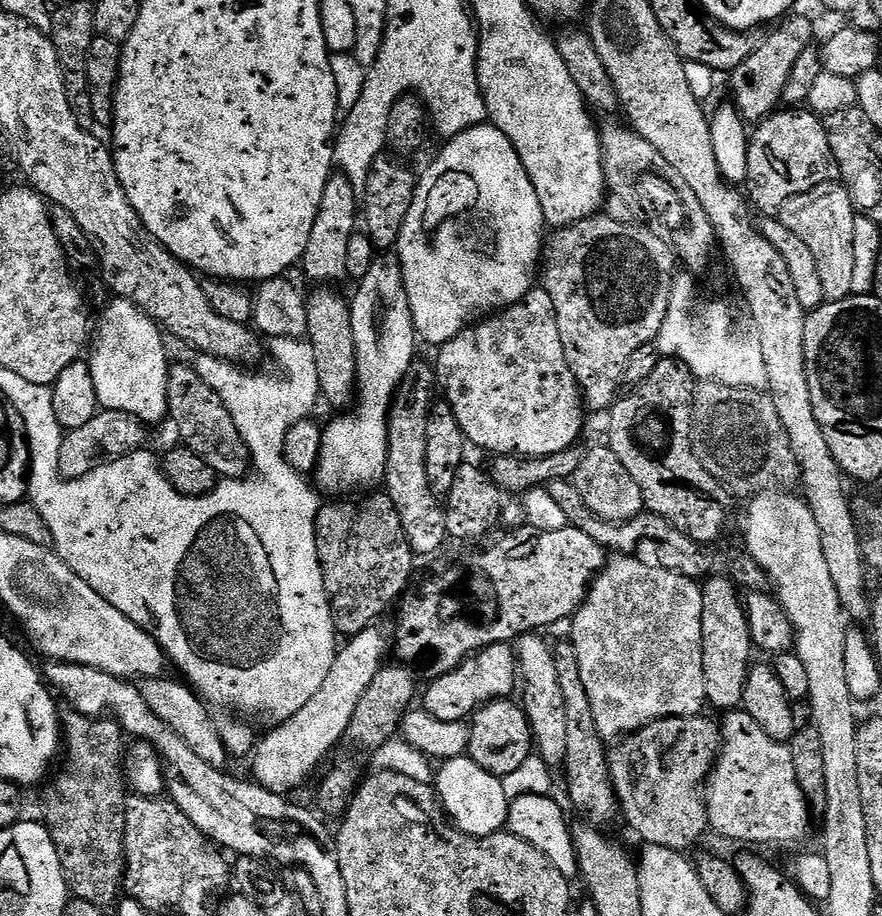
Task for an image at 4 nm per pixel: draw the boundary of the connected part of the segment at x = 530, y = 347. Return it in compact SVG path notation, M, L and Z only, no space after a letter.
M542 286L533 287L531 292L526 294L517 304L512 304L505 308L499 314L493 314L479 322L464 328L453 340L447 340L444 344L439 345L440 352L434 359L434 376L444 387L443 399L452 408L454 417L457 418L458 426L464 432L464 437L469 445L477 444L480 448L485 448L488 454L497 456L549 456L550 454L562 454L573 444L581 439L580 431L584 428L584 412L586 405L580 394L580 383L574 378L570 370L570 362L566 362L566 350L562 346L562 334L558 330L558 318L554 310L554 302L550 294Z

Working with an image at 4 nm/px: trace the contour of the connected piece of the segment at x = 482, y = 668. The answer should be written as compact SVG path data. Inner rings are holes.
M495 644L475 652L463 660L450 674L442 674L431 681L428 689L423 689L423 711L442 722L467 721L472 713L486 704L499 702L513 694L512 687L518 684L518 665L513 649L508 644Z

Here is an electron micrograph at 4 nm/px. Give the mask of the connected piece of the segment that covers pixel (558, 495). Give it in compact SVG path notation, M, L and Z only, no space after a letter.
M555 479L546 485L548 494L563 509L571 527L581 530L605 551L626 556L642 555L649 558L659 568L668 569L674 573L680 573L691 580L701 581L715 575L725 574L729 576L737 587L748 592L768 592L770 581L768 575L758 567L754 558L745 549L734 550L731 554L718 552L711 545L694 542L686 533L678 530L668 519L660 515L643 512L625 523L614 524L609 520L598 518L596 514L584 502L579 493L575 481Z

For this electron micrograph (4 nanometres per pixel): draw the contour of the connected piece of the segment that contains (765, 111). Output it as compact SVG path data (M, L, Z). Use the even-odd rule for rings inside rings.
M789 15L783 22L777 23L773 27L777 28L756 49L753 52L749 51L744 59L731 69L732 96L736 99L733 100L734 106L745 121L756 122L761 118L767 118L781 107L784 99L783 90L795 62L807 47L814 44L811 22L804 16L796 15Z

